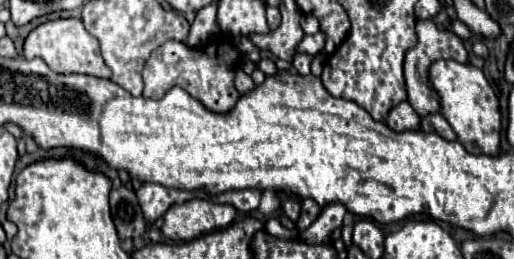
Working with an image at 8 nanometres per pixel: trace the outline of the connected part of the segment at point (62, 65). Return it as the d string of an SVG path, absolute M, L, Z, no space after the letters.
M67 18L67 20L49 20L41 26L37 26L25 40L23 44L23 56L27 60L31 58L43 58L47 66L57 72L57 74L89 74L97 78L111 78L111 70L103 62L99 40L91 36L83 22L77 18Z

